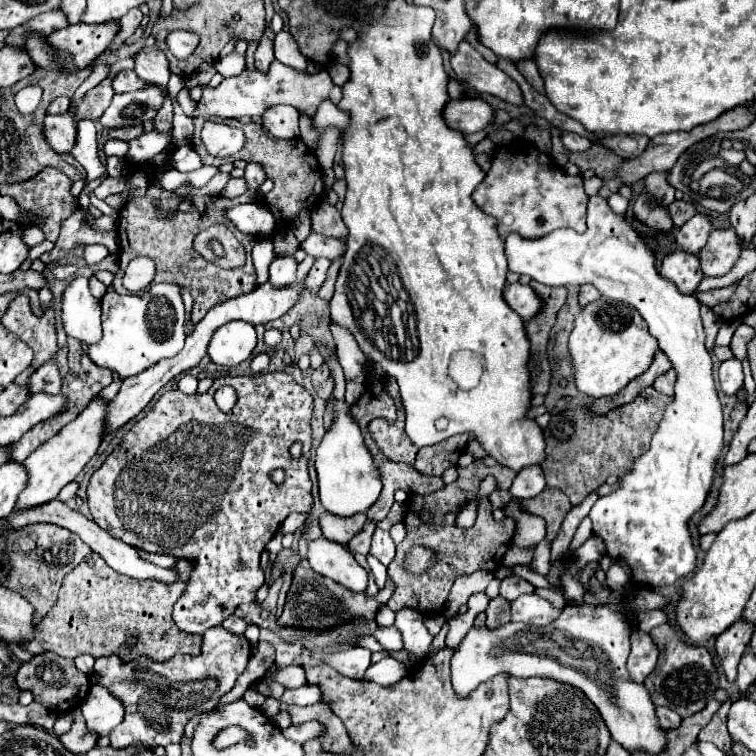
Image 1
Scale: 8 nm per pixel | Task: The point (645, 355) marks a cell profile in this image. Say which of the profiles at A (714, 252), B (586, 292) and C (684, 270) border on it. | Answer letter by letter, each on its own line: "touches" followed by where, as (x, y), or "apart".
A: apart
B: touches (591, 301)
C: apart

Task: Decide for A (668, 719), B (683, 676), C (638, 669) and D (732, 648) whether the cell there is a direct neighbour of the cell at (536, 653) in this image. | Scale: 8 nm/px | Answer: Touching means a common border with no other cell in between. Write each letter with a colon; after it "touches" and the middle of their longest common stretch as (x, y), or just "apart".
A: touches (658, 719)
B: touches (649, 694)
C: touches (627, 659)
D: apart

